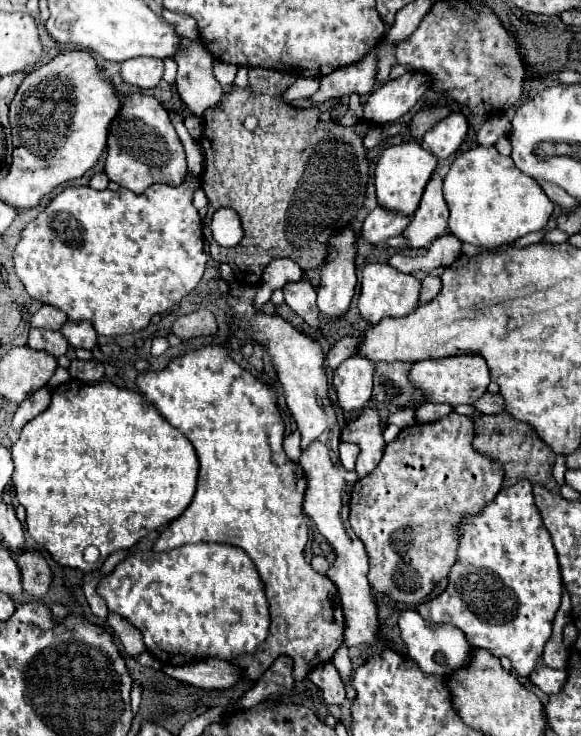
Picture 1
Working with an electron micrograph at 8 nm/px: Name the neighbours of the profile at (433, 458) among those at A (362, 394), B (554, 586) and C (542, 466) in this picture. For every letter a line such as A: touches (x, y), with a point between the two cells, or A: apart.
A: apart
B: touches (457, 529)
C: touches (486, 453)

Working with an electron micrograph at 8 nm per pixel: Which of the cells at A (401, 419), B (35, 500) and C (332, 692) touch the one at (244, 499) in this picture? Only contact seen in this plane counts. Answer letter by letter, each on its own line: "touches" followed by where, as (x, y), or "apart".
A: apart
B: touches (188, 440)
C: touches (317, 666)

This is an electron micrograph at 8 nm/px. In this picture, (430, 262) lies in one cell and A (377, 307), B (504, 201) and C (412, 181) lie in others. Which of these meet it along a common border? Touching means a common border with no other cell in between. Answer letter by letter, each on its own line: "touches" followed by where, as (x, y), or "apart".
A: touches (398, 270)
B: touches (456, 237)
C: apart

